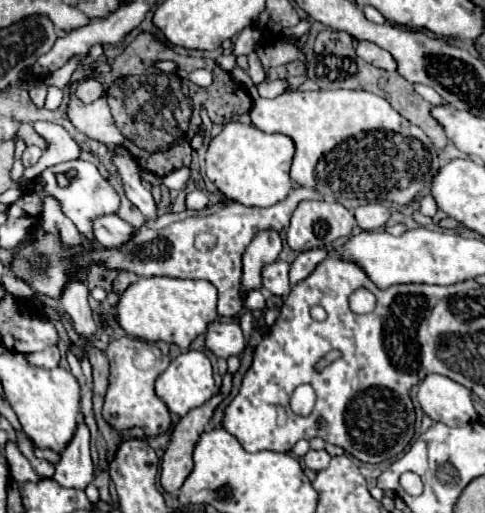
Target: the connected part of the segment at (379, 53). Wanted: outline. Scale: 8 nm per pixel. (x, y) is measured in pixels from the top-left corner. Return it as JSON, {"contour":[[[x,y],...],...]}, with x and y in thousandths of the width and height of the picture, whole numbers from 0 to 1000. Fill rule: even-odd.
{"contour":[[[744,80],[740,92],[736,92],[736,103],[740,111],[748,111],[757,123],[781,131],[781,135],[794,135],[794,138],[819,138],[819,127],[814,127],[814,115],[806,111],[806,103],[798,103],[794,96],[777,92],[773,84],[757,84],[757,80]]]}

